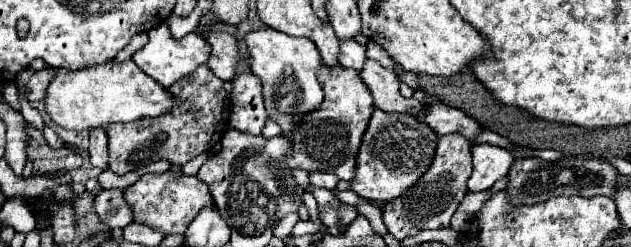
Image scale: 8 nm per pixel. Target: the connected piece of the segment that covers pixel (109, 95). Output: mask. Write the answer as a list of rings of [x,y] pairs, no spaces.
[[[132,60],[126,64],[100,64],[86,70],[62,70],[48,86],[44,100],[48,116],[66,130],[106,128],[108,124],[126,124],[140,118],[156,118],[176,108],[176,96],[164,90],[156,80],[140,72]]]

